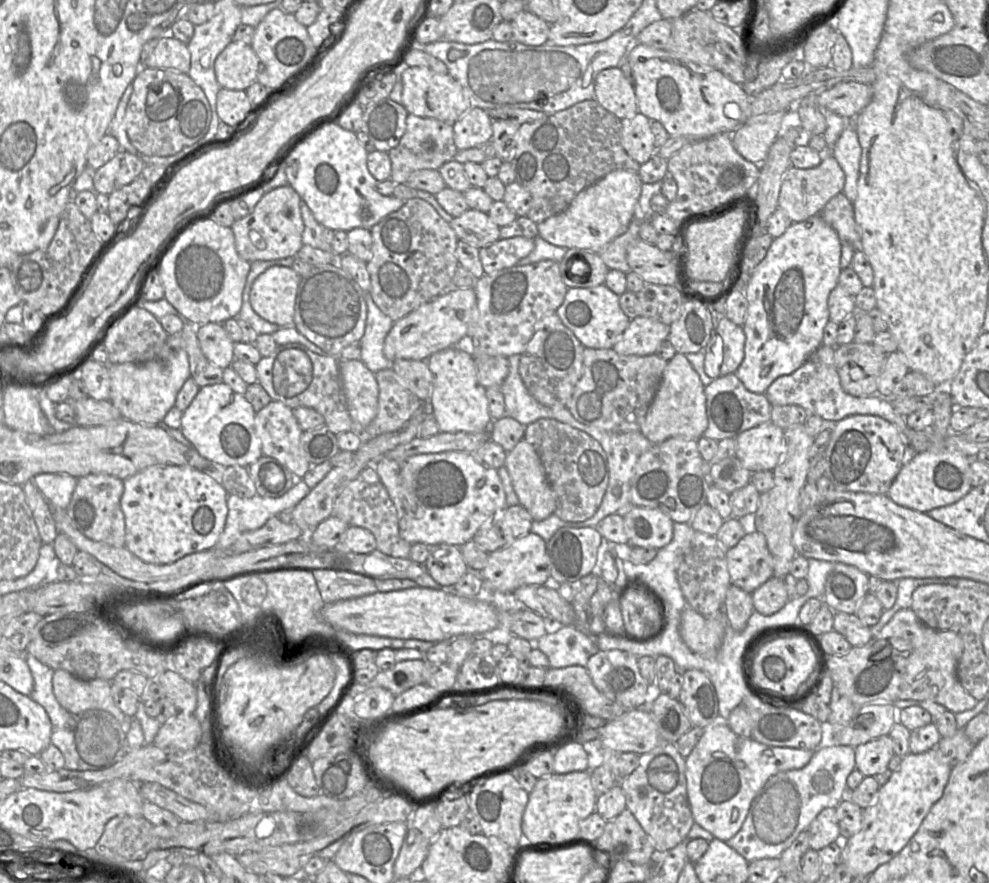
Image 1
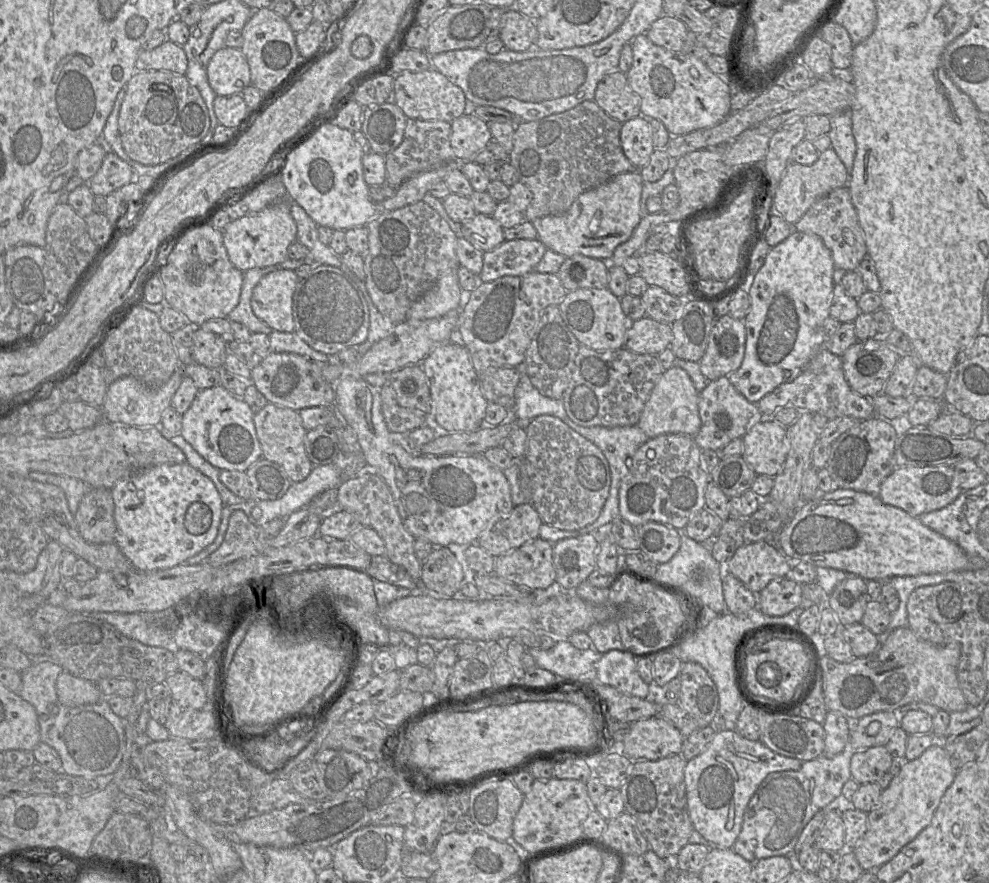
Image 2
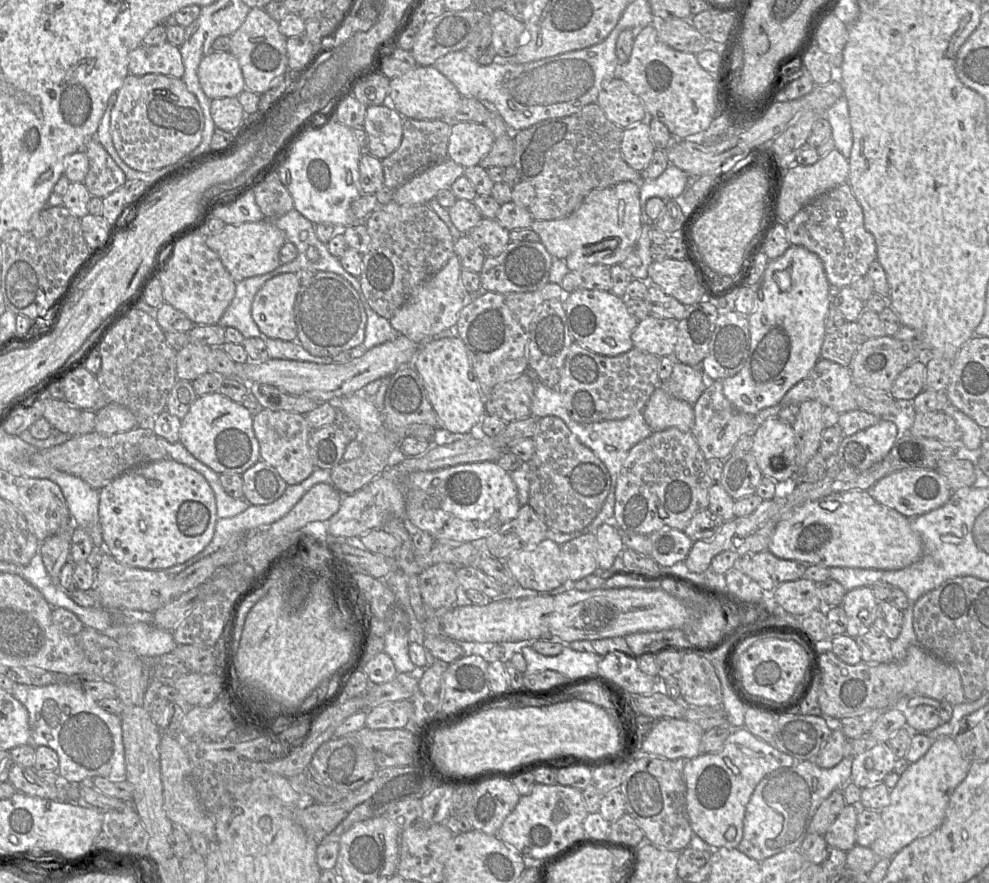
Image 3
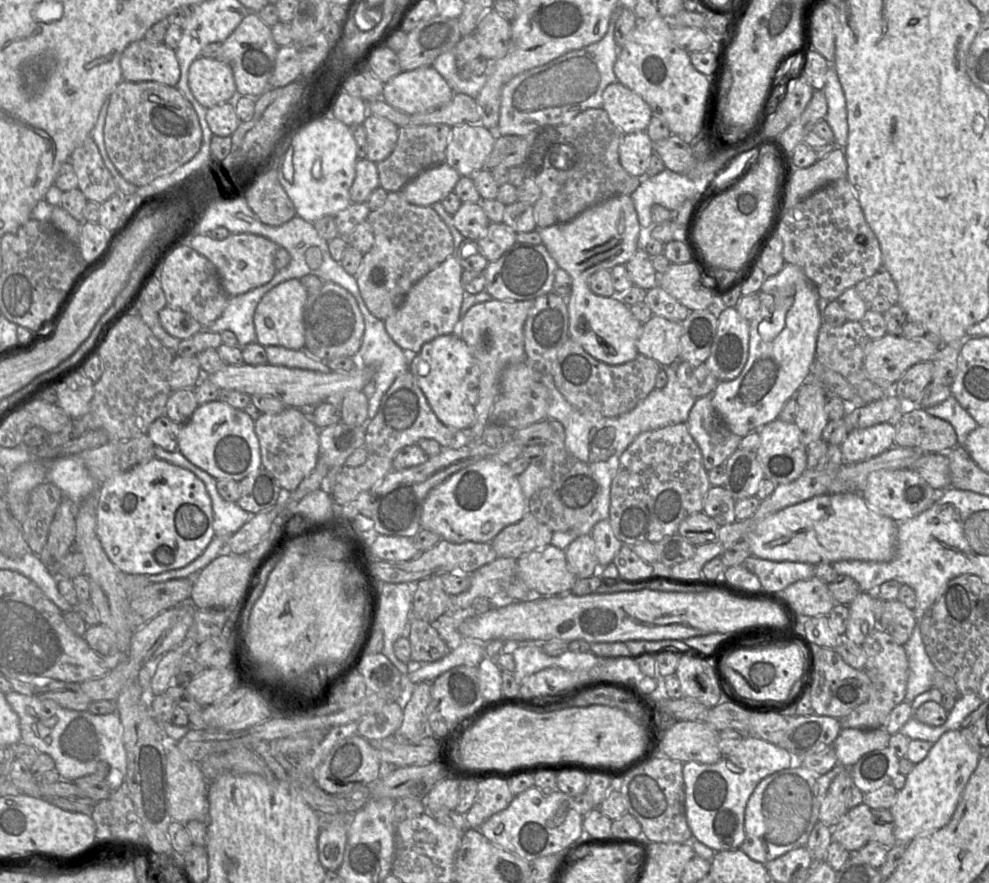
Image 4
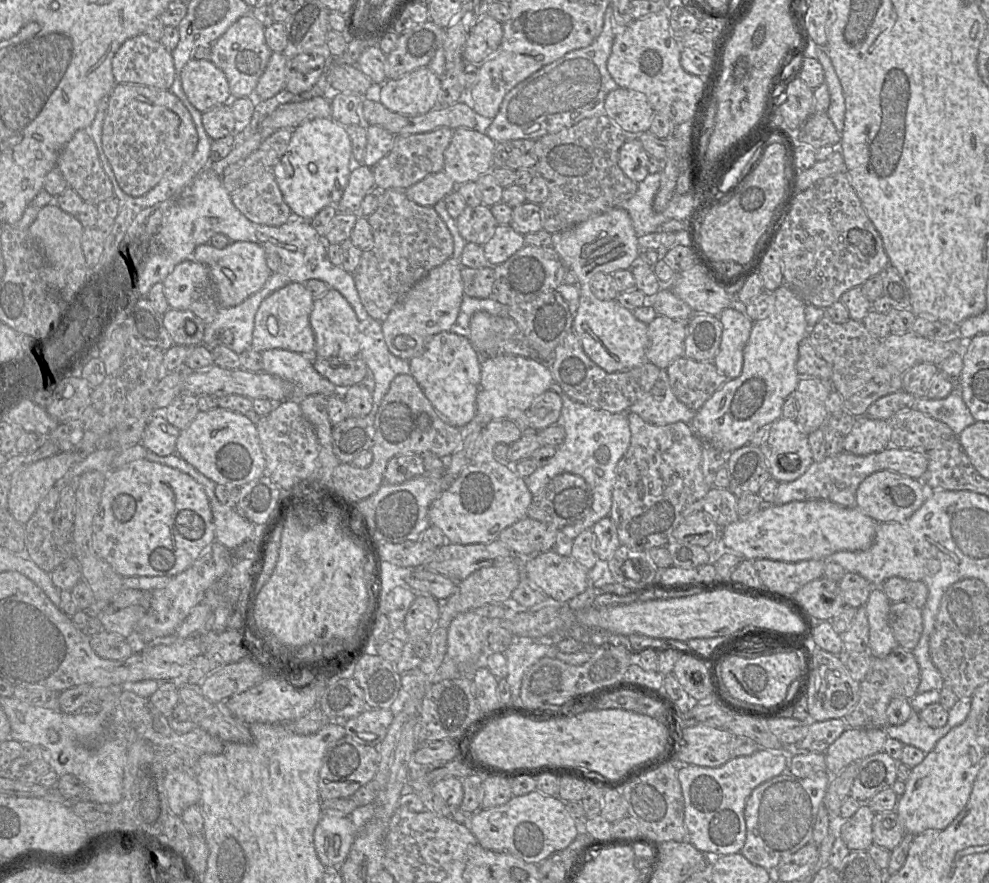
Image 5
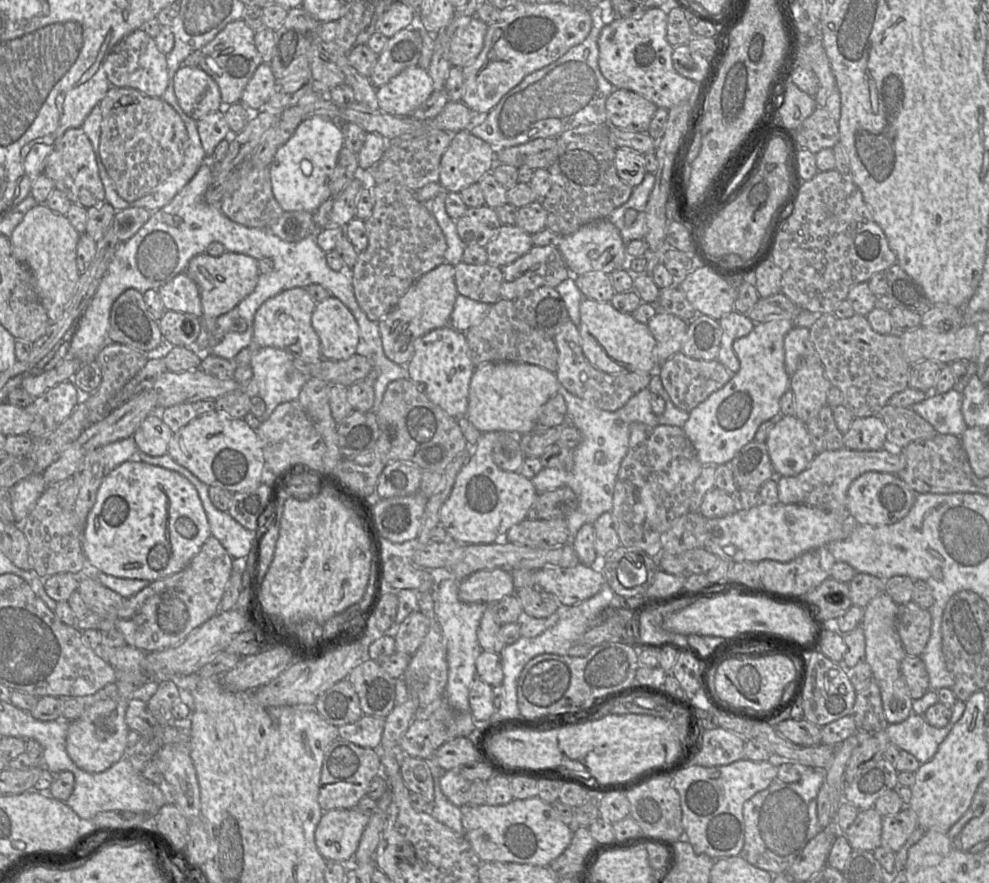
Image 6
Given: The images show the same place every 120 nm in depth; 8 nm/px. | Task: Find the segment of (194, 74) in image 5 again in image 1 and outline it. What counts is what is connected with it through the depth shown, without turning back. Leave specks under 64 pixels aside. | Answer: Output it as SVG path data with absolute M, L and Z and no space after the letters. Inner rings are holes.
M230 42L215 60L216 79L222 88L244 90L257 81L259 59L251 45Z

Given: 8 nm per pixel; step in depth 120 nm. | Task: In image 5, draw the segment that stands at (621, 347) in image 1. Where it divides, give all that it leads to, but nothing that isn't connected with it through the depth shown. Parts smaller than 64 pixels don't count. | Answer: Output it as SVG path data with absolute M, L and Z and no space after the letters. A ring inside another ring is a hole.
M657 314L647 325L647 361L666 369L674 360L684 356L687 322Z

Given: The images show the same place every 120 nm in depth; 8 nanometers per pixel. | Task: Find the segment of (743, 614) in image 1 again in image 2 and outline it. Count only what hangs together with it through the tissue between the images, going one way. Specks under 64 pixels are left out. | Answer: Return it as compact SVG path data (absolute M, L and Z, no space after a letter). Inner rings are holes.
M724 571L722 587L727 612L740 615L758 608L758 594L749 590L740 580Z

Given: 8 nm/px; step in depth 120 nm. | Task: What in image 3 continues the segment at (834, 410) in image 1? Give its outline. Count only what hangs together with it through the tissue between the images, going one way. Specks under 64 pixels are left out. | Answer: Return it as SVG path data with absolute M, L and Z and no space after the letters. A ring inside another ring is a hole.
M820 358L809 374L794 385L782 398L781 402L759 411L756 415L756 423L761 425L768 418L777 417L779 411L790 404L801 404L808 400L815 400L824 407L830 407L839 414L858 409L856 400L851 394L852 376L848 367L843 367L835 362Z

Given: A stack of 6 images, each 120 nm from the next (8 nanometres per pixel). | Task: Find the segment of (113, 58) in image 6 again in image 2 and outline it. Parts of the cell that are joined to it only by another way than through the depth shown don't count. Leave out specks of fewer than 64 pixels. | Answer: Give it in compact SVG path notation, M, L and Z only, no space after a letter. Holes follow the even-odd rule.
M167 39L151 51L141 51L135 66L136 71L164 70L185 75L188 59L180 45Z

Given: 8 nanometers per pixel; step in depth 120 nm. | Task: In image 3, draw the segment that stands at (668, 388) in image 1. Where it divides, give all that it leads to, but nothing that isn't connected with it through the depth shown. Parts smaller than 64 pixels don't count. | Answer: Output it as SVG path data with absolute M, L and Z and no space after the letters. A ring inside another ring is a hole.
M660 386L650 396L643 415L653 432L670 427L691 432L695 422L693 406L670 396Z

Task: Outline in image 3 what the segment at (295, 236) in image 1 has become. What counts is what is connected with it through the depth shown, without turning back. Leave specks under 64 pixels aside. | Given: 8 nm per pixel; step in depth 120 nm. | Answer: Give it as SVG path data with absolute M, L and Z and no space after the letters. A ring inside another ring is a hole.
M264 219L259 222L245 222L236 225L226 225L217 234L206 237L206 245L215 251L224 267L235 281L267 274L281 265L279 252L286 242L285 233L272 221Z

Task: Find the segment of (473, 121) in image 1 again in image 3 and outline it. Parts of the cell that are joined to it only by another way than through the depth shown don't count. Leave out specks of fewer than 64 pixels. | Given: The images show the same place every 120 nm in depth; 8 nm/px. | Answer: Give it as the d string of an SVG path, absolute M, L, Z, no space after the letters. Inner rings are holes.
M460 121L451 123L451 132L448 139L448 158L464 168L479 165L481 159L489 153L495 137L484 123Z

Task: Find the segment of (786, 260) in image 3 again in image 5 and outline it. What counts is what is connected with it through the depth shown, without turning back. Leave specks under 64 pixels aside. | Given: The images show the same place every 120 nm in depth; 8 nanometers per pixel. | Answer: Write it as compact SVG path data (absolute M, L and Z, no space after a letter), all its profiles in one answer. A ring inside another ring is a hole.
M787 285L774 291L774 310L764 319L754 321L749 339L743 349L741 374L725 383L698 409L690 423L697 436L724 453L731 453L749 443L752 436L764 425L771 425L782 417L786 398L793 395L800 376L796 370L798 347L809 334L805 319L806 303Z

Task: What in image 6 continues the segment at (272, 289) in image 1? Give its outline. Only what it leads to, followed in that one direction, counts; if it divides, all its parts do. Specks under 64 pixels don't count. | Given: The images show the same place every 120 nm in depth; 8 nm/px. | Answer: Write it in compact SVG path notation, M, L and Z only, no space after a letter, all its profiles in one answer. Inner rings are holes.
M301 287L285 290L267 299L255 313L251 344L242 349L233 359L235 369L249 365L252 354L263 347L284 350L294 358L302 359L305 362L318 362L324 359L320 351L319 337L311 324L311 316L316 304L306 288Z

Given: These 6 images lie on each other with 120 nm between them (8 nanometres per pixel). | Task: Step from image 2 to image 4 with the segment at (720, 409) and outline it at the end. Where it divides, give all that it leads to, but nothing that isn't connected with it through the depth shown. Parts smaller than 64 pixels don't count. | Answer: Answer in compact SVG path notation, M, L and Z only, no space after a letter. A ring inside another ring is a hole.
M711 395L697 398L686 421L708 471L724 464L739 449L740 437L729 430L712 406Z

